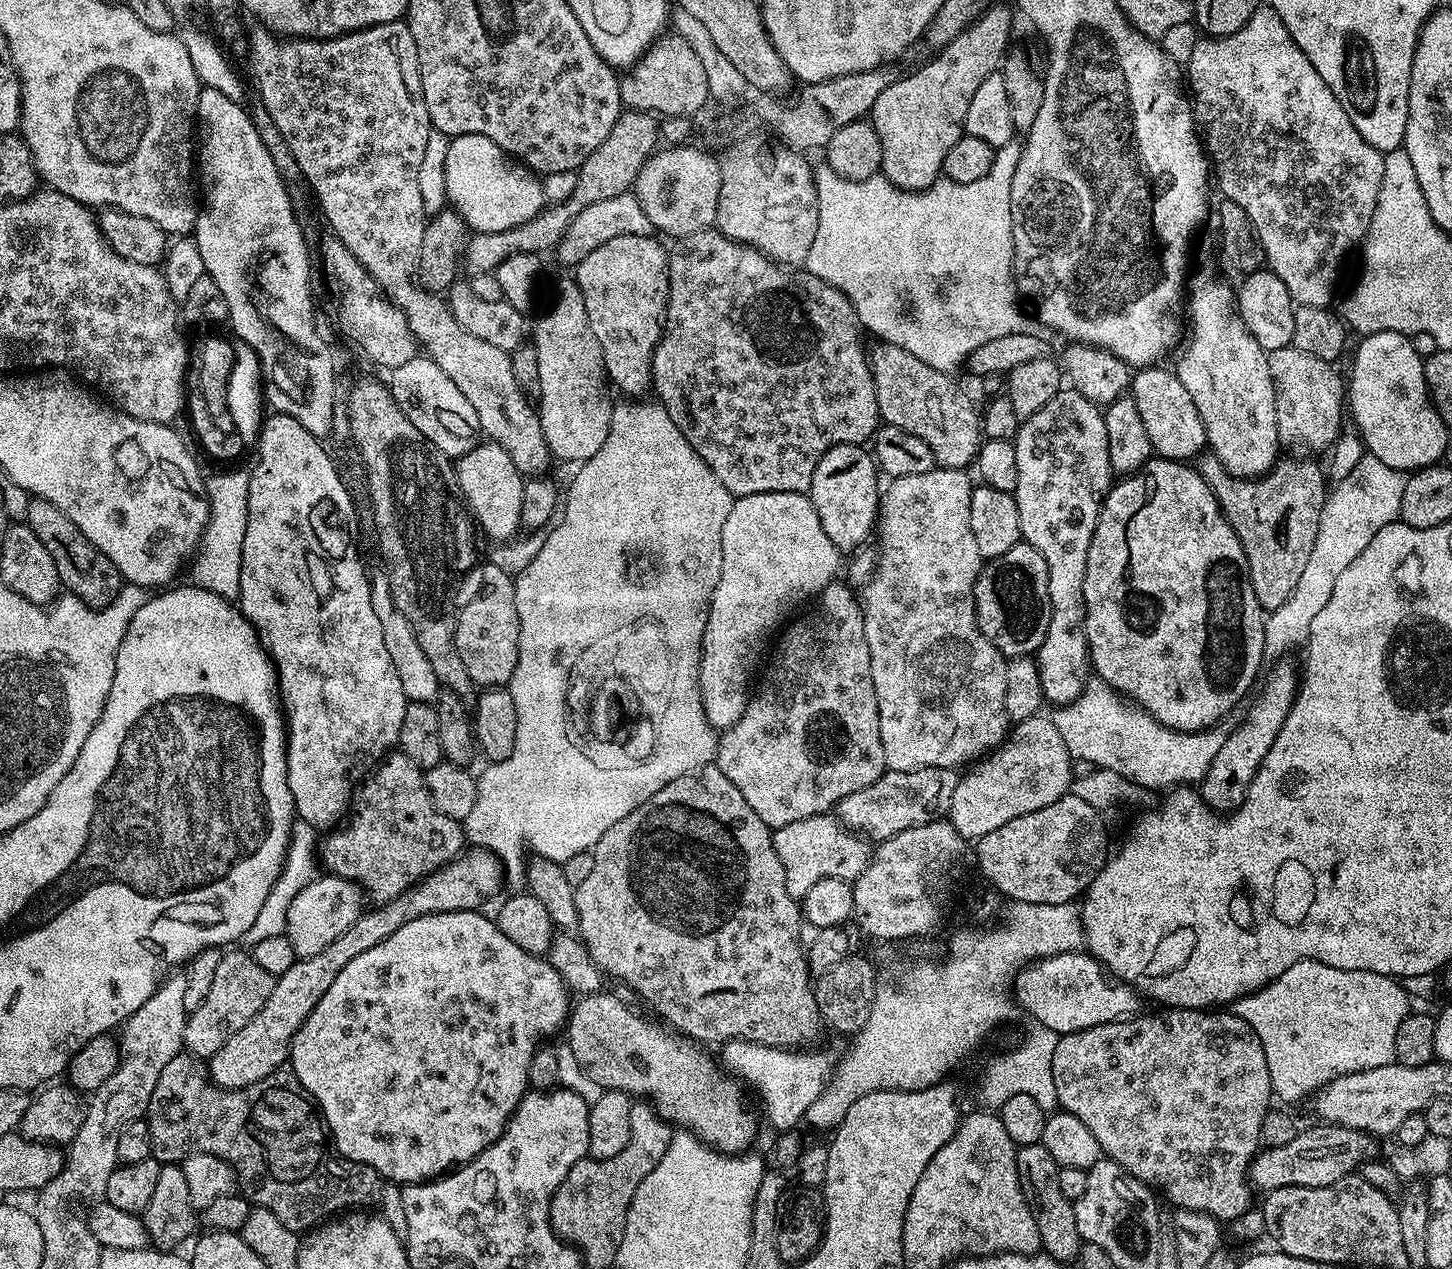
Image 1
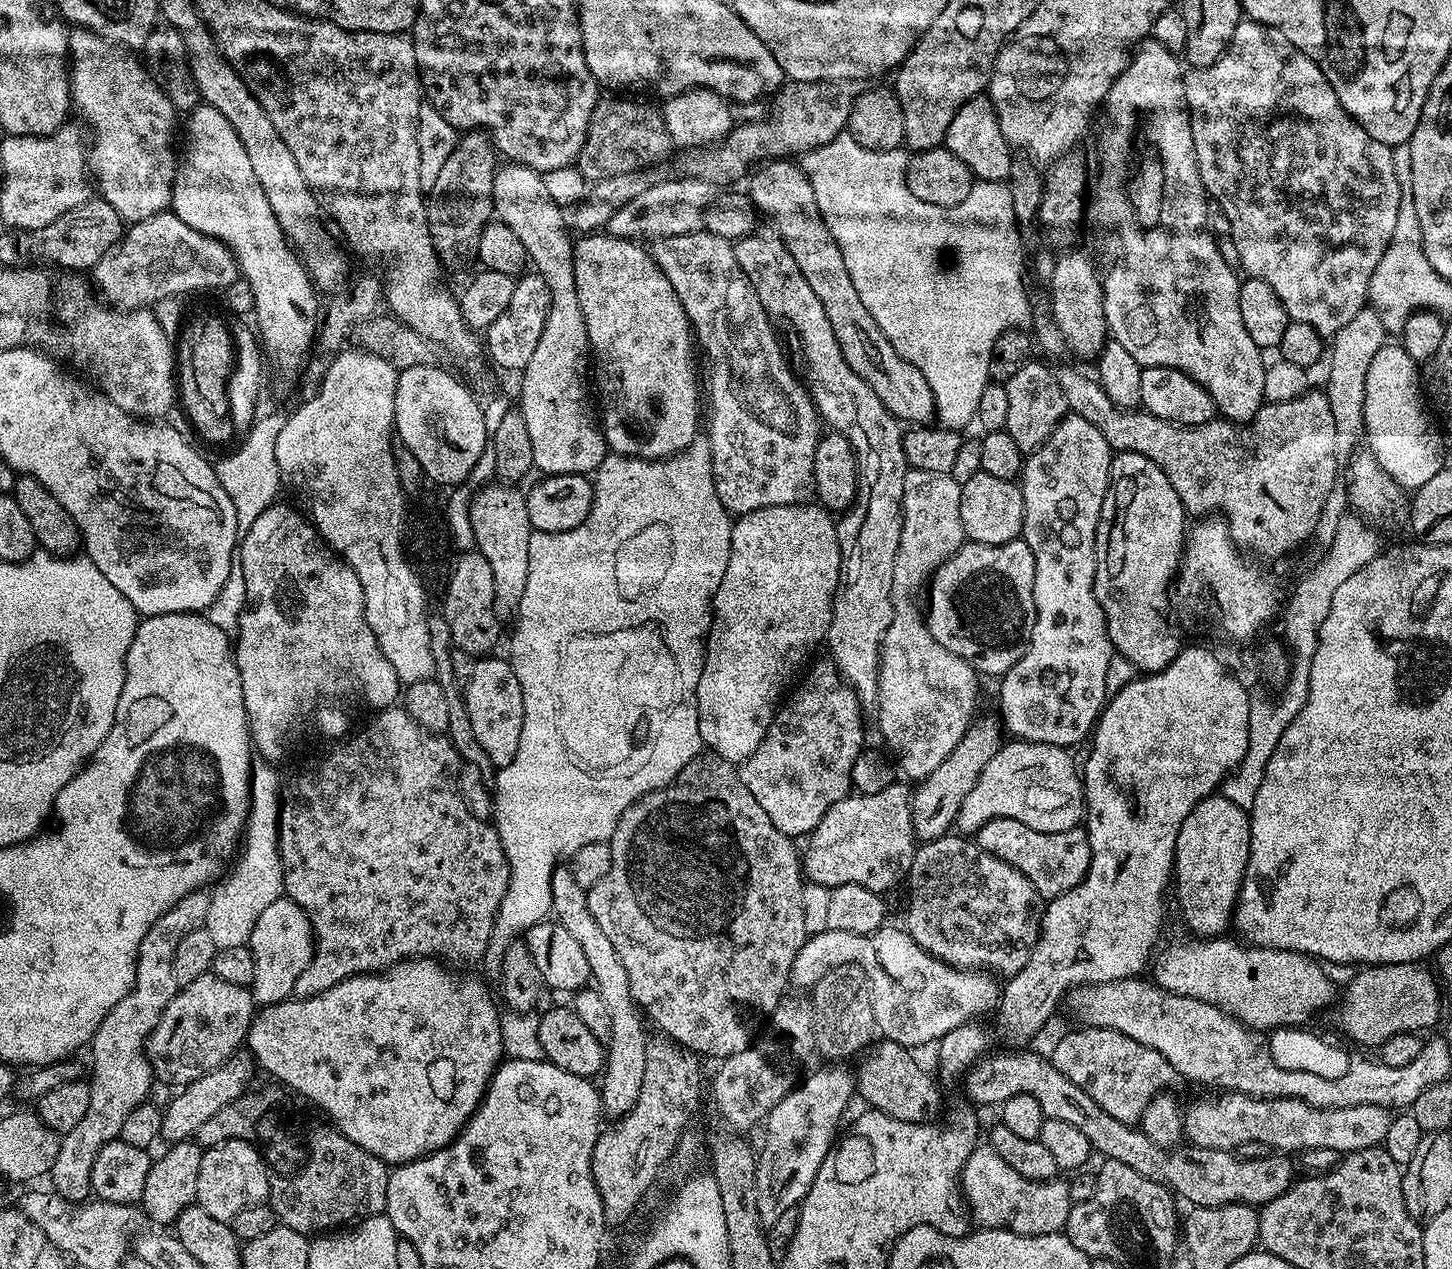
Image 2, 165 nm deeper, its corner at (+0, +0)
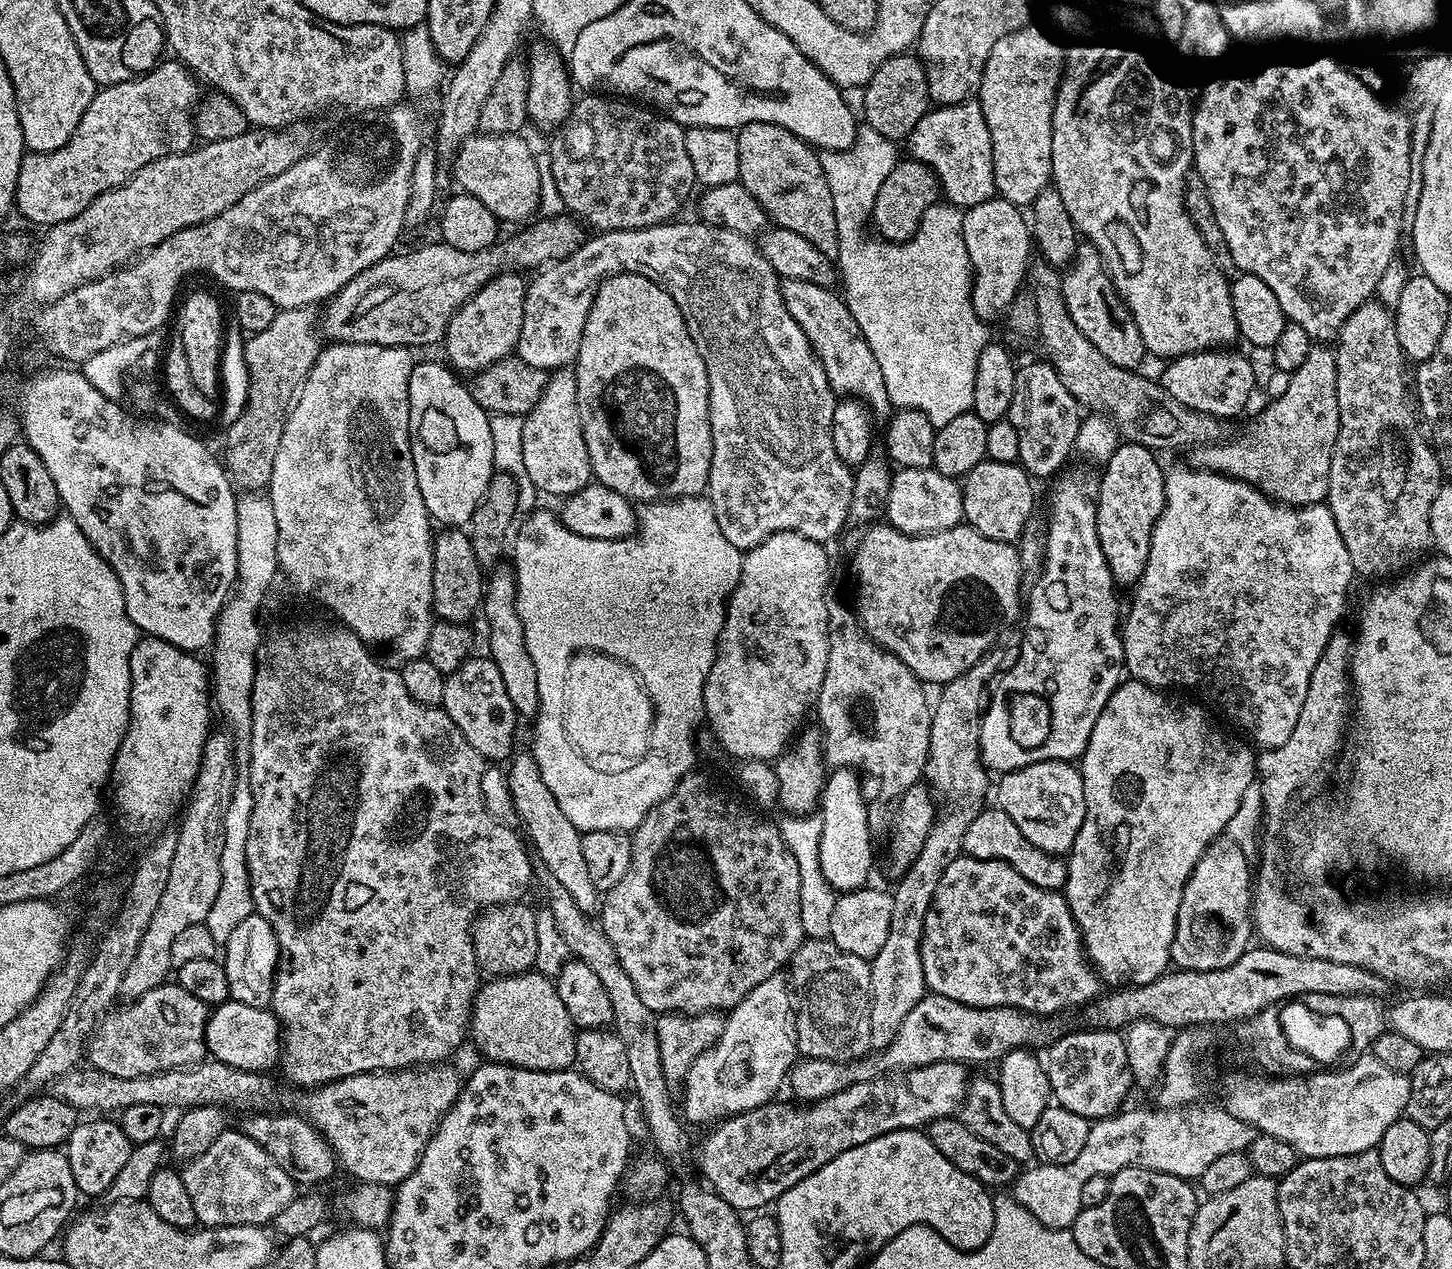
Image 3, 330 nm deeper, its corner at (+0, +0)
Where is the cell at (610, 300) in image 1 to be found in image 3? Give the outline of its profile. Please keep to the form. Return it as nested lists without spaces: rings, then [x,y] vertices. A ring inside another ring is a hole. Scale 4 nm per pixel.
[[[619,272],[616,276],[606,277],[590,306],[586,326],[582,330],[580,349],[574,361],[574,371],[578,386],[578,418],[582,422],[582,438],[586,440],[586,450],[590,454],[590,466],[595,483],[610,490],[618,490],[618,494],[622,494],[627,500],[639,502],[641,505],[652,504],[655,500],[677,500],[683,496],[699,496],[707,489],[712,457],[712,427],[708,409],[706,362],[702,362],[702,354],[698,354],[698,346],[694,346],[690,330],[686,330],[686,322],[682,318],[682,310],[678,310],[678,302],[670,298],[670,294],[661,284],[629,272]]]

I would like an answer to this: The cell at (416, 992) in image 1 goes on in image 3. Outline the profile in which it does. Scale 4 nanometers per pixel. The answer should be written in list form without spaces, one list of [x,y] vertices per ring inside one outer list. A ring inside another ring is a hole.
[[[228,999],[225,1004],[211,1009],[204,1035],[206,1052],[211,1059],[226,1062],[226,1066],[241,1068],[247,1072],[269,1071],[268,1067],[279,1061],[282,1051],[282,1025],[268,1008],[246,1006],[246,1002]]]

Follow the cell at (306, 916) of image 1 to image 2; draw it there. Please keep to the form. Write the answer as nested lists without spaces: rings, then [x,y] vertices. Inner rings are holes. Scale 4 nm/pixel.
[[[275,900],[262,910],[247,945],[254,954],[254,979],[250,985],[253,1000],[260,1006],[278,1004],[295,993],[297,978],[310,966],[314,951],[312,923],[293,900]]]

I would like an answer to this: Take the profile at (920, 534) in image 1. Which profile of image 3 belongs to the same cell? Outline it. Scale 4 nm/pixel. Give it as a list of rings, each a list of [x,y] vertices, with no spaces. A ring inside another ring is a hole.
[[[934,467],[924,469],[900,468],[893,471],[890,494],[886,505],[886,520],[907,536],[929,536],[950,530],[964,520],[961,485]]]

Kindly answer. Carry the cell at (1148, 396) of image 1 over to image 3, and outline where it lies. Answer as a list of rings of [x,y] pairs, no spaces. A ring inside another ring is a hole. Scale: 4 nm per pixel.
[[[1236,350],[1192,352],[1169,359],[1168,369],[1158,377],[1159,383],[1170,394],[1170,398],[1182,402],[1182,406],[1190,410],[1217,418],[1236,416],[1247,406],[1256,388],[1256,372],[1246,357],[1232,351]]]

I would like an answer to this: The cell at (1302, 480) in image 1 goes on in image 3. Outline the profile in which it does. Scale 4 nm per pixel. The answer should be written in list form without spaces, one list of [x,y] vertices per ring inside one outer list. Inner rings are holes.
[[[1314,346],[1306,362],[1302,362],[1297,372],[1291,373],[1286,394],[1271,403],[1257,420],[1249,422],[1241,436],[1191,449],[1191,467],[1245,480],[1249,486],[1281,504],[1325,503],[1330,482],[1330,458],[1334,454],[1340,425],[1335,351],[1328,346]]]

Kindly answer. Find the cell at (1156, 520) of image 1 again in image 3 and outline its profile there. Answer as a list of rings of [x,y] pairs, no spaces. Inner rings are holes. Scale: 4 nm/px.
[[[1121,443],[1114,450],[1108,463],[1103,465],[1098,476],[1096,494],[1096,521],[1098,522],[1098,542],[1102,546],[1102,554],[1106,554],[1106,562],[1110,566],[1110,574],[1117,585],[1135,585],[1146,566],[1146,558],[1150,554],[1150,538],[1156,520],[1164,509],[1165,469],[1155,460],[1153,453],[1141,444]]]

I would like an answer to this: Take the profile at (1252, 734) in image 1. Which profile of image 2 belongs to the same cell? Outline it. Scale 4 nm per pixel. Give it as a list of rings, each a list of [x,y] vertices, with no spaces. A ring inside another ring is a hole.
[[[1213,794],[1200,800],[1194,810],[1182,822],[1176,843],[1176,862],[1174,865],[1174,892],[1180,899],[1180,912],[1188,923],[1189,933],[1200,938],[1220,938],[1234,920],[1236,900],[1240,896],[1240,883],[1244,881],[1244,871],[1250,858],[1250,838],[1252,821],[1249,813],[1223,794]]]

